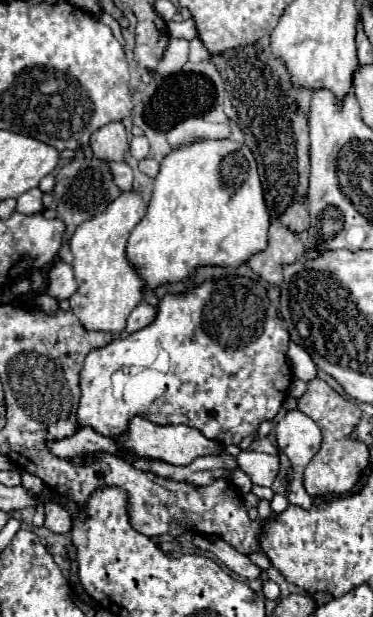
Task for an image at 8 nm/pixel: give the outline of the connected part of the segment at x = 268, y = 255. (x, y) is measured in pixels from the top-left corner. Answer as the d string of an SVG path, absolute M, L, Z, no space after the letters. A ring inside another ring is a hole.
M272 221L268 231L268 247L248 259L248 267L266 283L278 287L282 283L282 269L304 255L304 245L298 235L286 229L280 221Z

